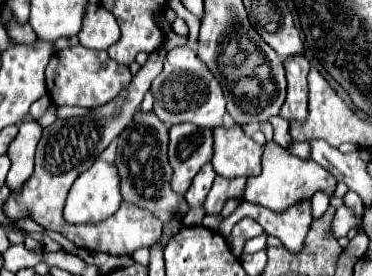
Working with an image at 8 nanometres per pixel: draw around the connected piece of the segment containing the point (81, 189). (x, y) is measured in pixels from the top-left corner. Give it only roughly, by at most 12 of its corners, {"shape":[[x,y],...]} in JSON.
{"shape":[[95,161],[73,183],[63,217],[101,223],[121,205],[117,167]]}

